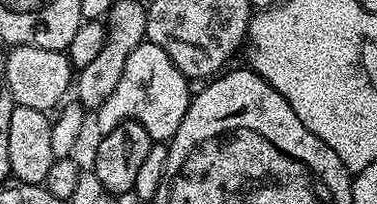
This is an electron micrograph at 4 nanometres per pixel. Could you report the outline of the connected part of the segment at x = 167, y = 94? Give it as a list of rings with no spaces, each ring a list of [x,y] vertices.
[[[148,41],[139,44],[127,57],[127,65],[123,65],[123,77],[119,77],[119,85],[111,92],[111,97],[103,101],[101,107],[96,108],[95,124],[103,135],[111,133],[115,125],[133,119],[155,141],[168,141],[179,129],[183,117],[189,108],[191,98],[190,80],[184,73],[159,49],[159,45]]]

